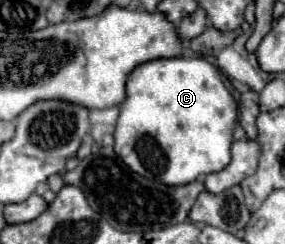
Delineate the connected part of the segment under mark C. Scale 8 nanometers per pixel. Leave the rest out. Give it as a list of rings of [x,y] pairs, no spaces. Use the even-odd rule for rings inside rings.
[[[203,57],[153,59],[137,65],[127,77],[127,99],[119,109],[121,113],[115,125],[115,153],[131,171],[145,179],[163,185],[187,185],[203,175],[221,171],[231,161],[238,105],[221,81],[221,73]]]

